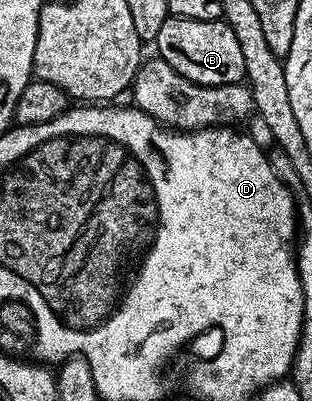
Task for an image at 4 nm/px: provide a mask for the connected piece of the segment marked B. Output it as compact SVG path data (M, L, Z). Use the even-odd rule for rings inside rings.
M170 17L162 25L154 40L154 47L155 54L167 61L178 73L182 73L182 77L203 87L221 87L239 83L245 78L246 61L242 58L238 37L234 37L234 29L230 29L223 18L194 21Z

